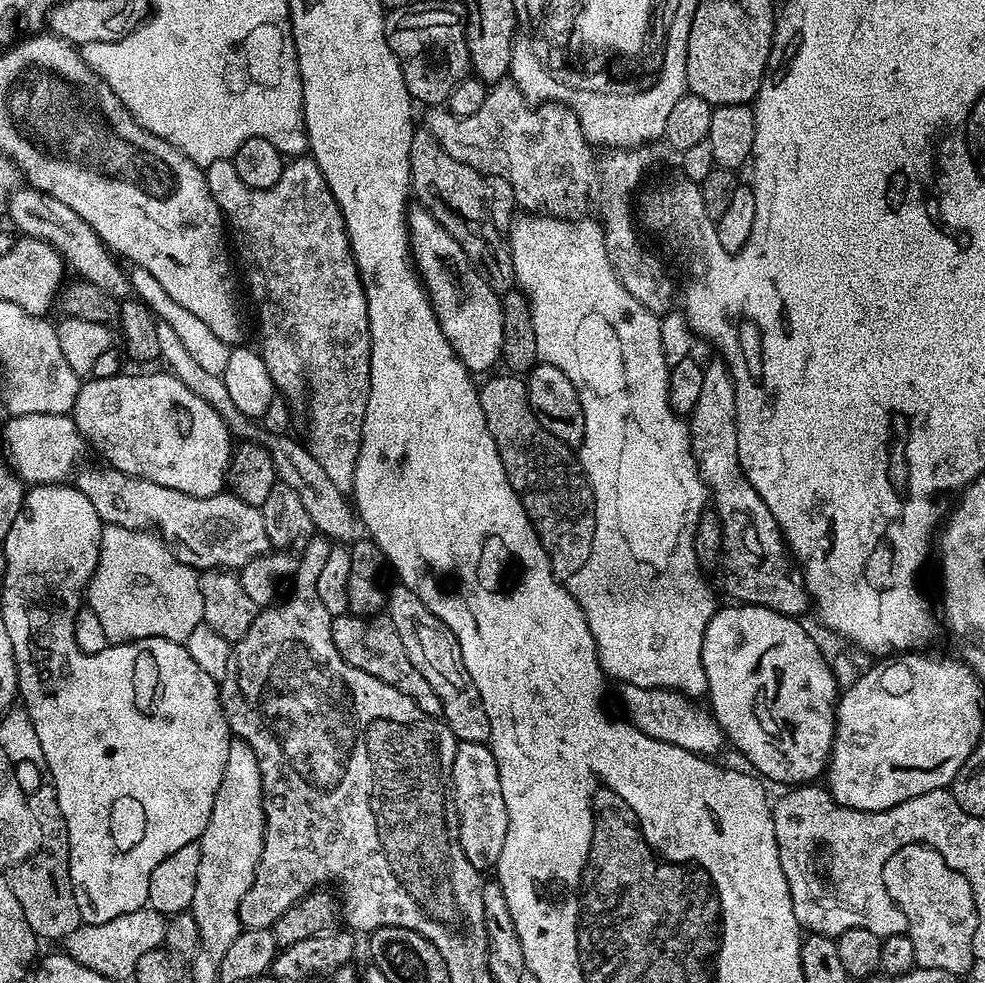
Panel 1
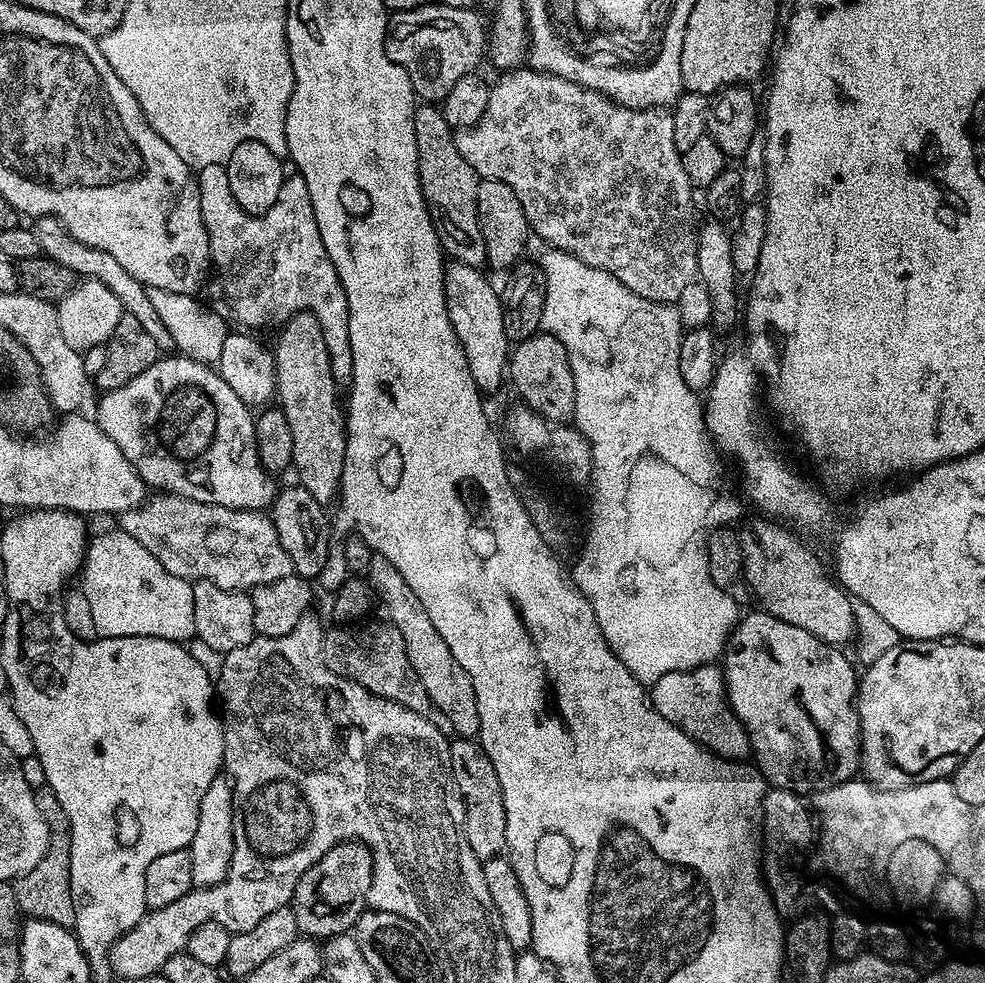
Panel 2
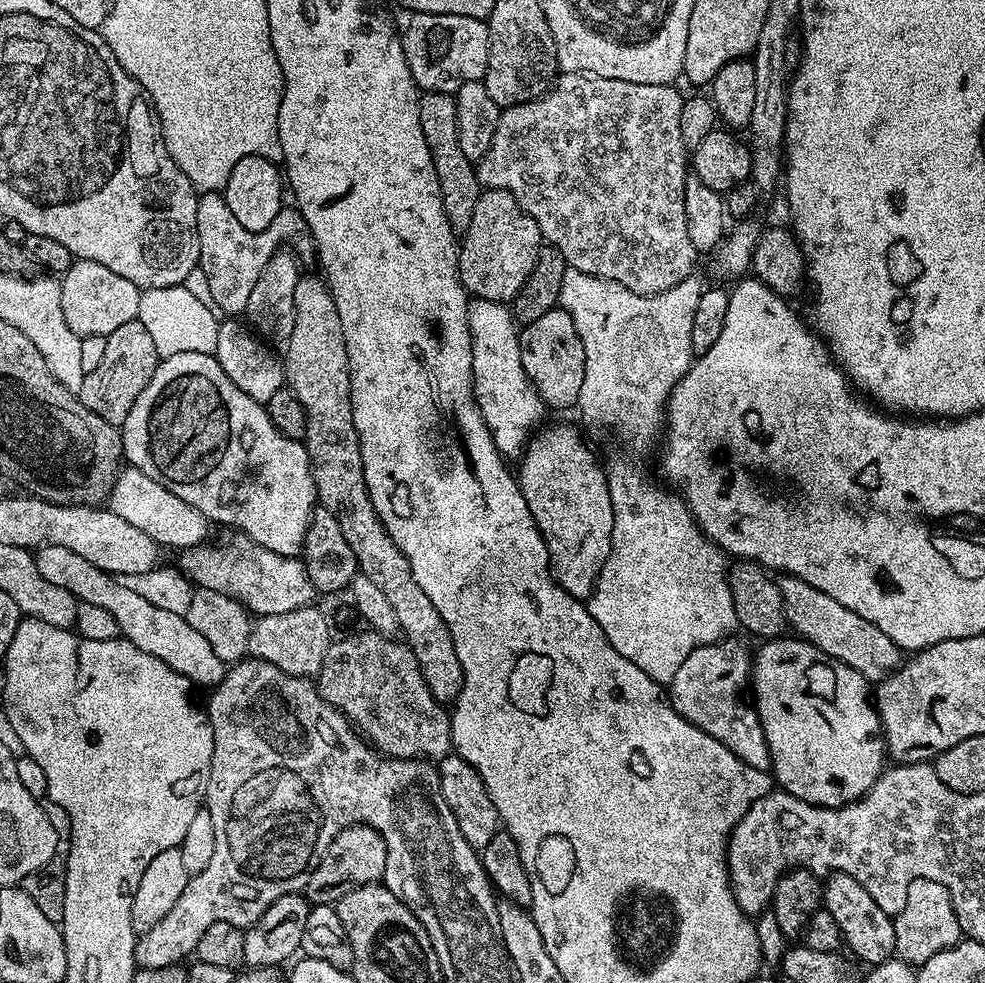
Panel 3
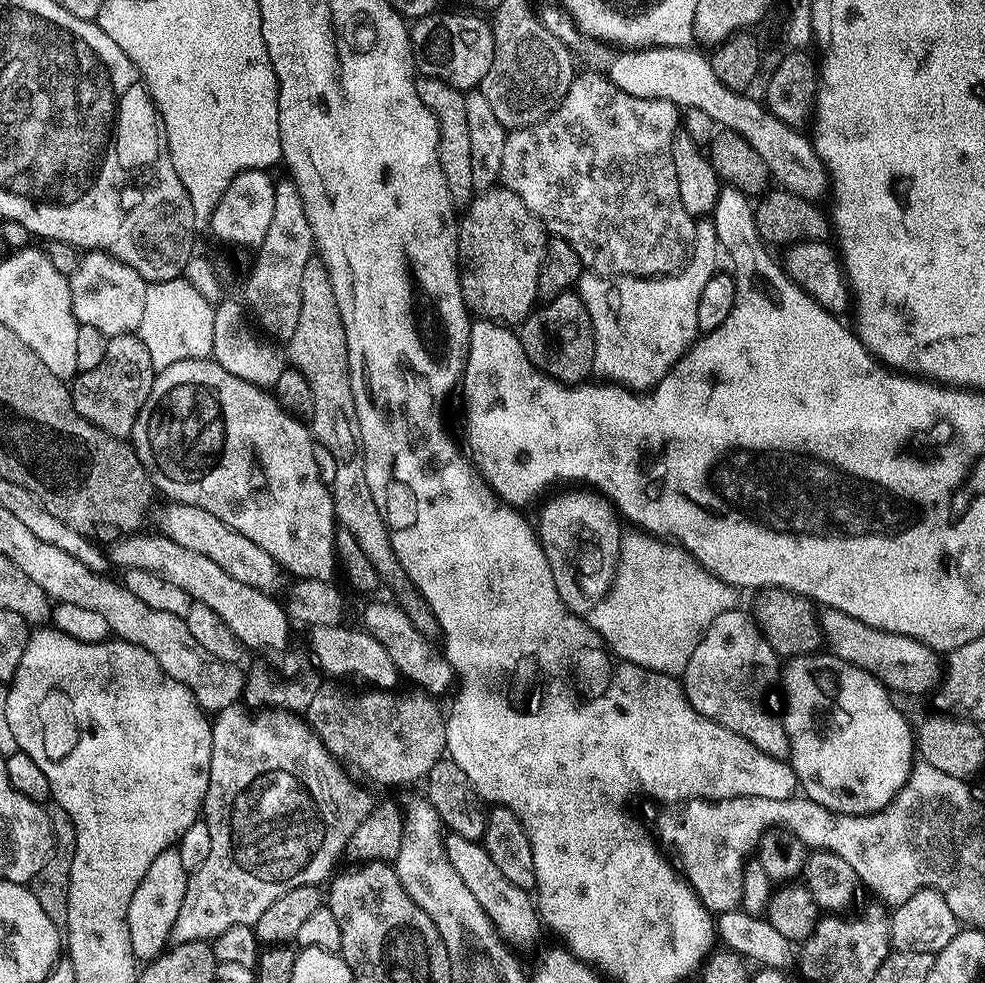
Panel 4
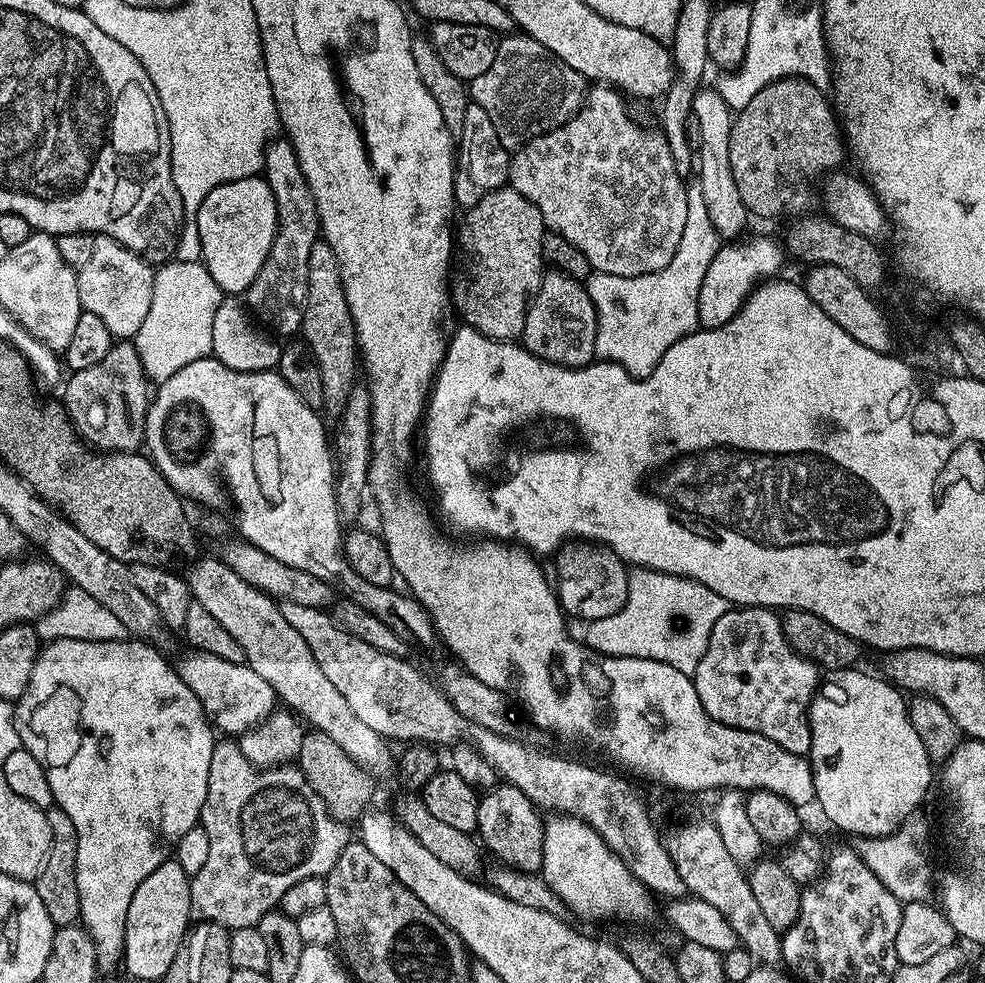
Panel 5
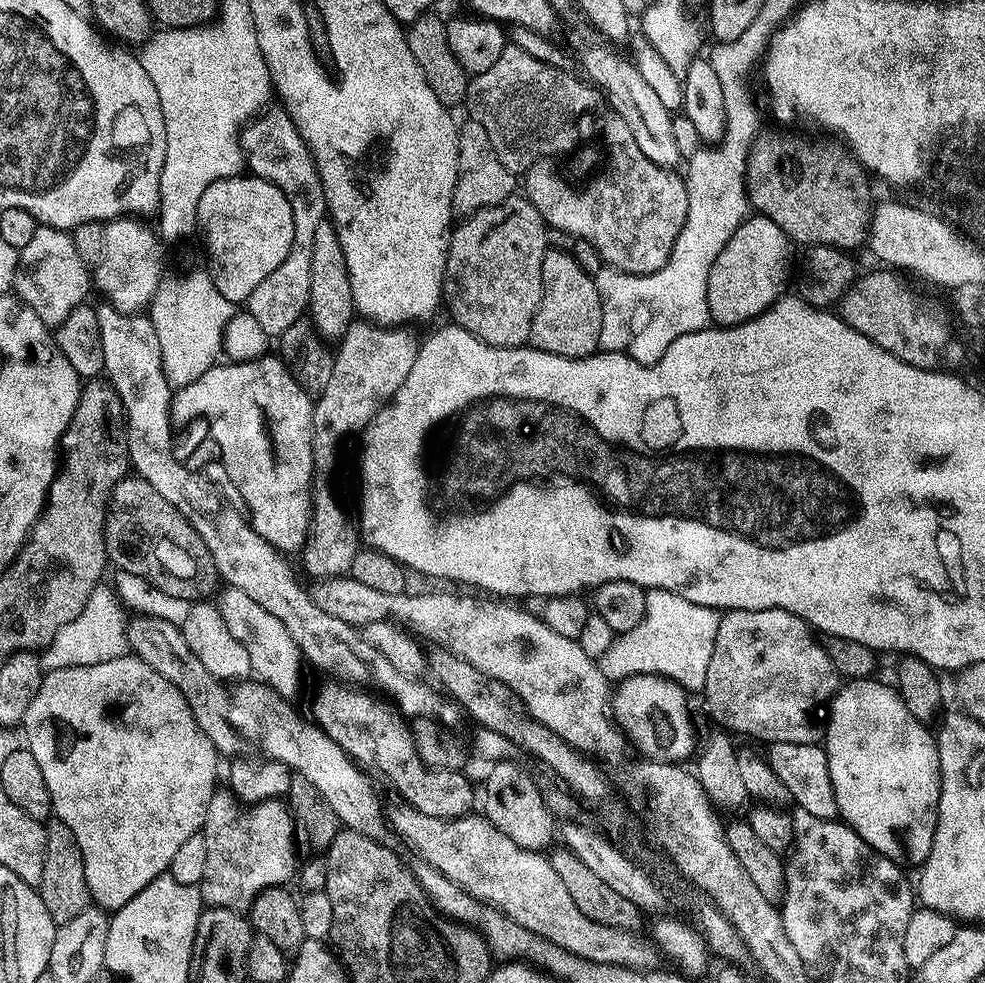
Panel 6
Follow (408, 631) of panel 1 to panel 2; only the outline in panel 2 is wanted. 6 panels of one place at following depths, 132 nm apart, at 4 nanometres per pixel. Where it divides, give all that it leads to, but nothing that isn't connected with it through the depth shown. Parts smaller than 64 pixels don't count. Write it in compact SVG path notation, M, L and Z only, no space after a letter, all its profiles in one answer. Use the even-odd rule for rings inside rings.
M373 555L366 573L366 579L372 586L375 599L388 611L387 619L402 634L402 642L406 642L406 654L410 658L410 666L414 666L414 674L422 682L426 694L432 699L432 707L438 709L446 718L448 728L456 731L460 738L476 738L480 734L480 719L478 718L478 702L474 694L474 686L470 674L462 670L458 658L446 646L442 634L434 630L434 622L430 622L430 614L426 614L426 606L406 586L406 578L386 562L382 555Z

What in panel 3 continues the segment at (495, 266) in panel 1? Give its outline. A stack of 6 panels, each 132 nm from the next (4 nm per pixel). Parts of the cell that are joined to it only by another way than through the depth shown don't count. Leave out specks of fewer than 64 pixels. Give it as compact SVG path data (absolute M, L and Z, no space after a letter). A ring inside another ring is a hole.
M424 92L419 97L418 122L422 122L422 134L426 138L426 146L430 146L434 170L438 174L442 206L452 229L462 234L470 226L470 218L474 218L474 202L478 202L482 185L476 176L473 161L468 160L466 154L462 154L462 146L458 146L457 118L458 110L453 93Z

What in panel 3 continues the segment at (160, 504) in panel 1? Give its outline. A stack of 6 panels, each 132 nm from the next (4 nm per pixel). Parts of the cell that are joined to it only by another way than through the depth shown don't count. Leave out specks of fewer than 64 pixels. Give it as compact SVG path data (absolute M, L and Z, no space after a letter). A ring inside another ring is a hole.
M232 530L227 534L229 536L213 544L197 542L179 553L179 571L196 588L218 590L218 594L239 600L249 613L257 617L286 614L311 605L317 599L316 587L310 582L310 574L306 574L303 559L274 554L274 550L266 550L266 546L254 542L243 532Z

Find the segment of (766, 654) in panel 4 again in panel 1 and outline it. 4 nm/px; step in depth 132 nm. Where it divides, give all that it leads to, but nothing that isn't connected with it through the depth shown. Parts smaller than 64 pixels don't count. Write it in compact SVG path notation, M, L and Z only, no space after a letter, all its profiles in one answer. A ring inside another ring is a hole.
M624 684L621 689L620 700L628 707L627 719L638 730L642 730L642 734L655 740L670 742L682 750L690 750L695 756L705 758L715 757L715 752L720 747L725 747L726 737L723 729L720 728L720 723L707 707L699 708L696 705L699 703L695 699L683 696L680 692L671 692L668 688L636 688L633 684Z

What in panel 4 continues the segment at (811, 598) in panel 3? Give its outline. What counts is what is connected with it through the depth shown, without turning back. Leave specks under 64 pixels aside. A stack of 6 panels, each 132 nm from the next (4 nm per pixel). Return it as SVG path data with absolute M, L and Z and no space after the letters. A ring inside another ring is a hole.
M824 608L818 619L823 643L826 648L828 644L827 651L831 655L866 670L893 693L905 692L908 696L920 696L930 691L935 684L937 687L941 683L941 657L920 640L866 626L866 622L858 622L858 618L850 618L850 614L837 608Z

